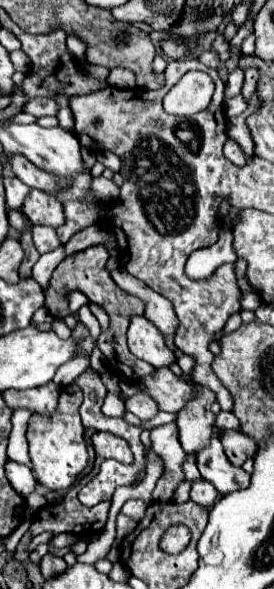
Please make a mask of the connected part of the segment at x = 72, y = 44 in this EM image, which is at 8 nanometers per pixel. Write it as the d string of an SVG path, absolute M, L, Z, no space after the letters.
M67 37L67 51L69 51L75 59L81 59L83 53L85 53L85 43L81 43L81 41L75 39L75 37Z

